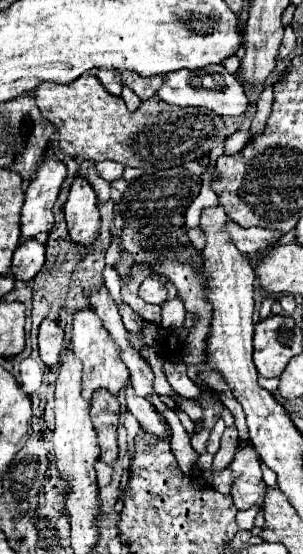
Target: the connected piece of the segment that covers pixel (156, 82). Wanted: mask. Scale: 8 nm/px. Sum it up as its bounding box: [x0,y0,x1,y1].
[121,72,163,100]

